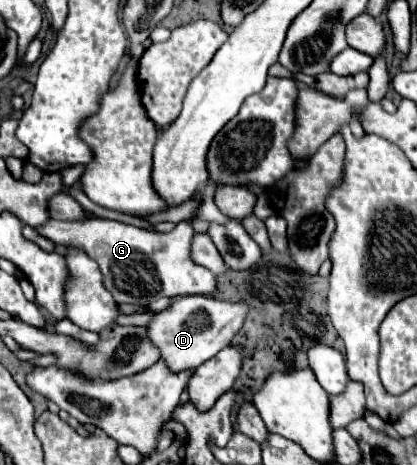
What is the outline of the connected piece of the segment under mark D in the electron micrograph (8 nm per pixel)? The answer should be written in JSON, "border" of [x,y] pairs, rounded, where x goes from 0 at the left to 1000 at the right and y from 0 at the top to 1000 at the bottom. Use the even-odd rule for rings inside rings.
{"border":[[[448,634],[415,643],[415,656],[376,673],[353,699],[353,729],[367,733],[367,742],[381,751],[386,776],[405,789],[405,798],[463,798],[482,781],[516,768],[530,751],[540,751],[564,716],[578,708],[592,677],[588,652],[549,652],[549,647],[520,647],[511,639],[487,634]]]}

